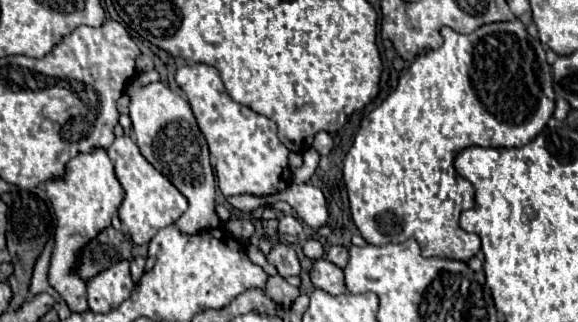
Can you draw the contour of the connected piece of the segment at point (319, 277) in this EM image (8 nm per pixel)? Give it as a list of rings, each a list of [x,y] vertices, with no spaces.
[[[320,258],[314,262],[312,270],[310,270],[310,278],[312,278],[312,284],[332,296],[336,294],[344,294],[346,292],[346,286],[344,286],[344,274],[342,274],[342,268],[334,266],[332,262]]]

